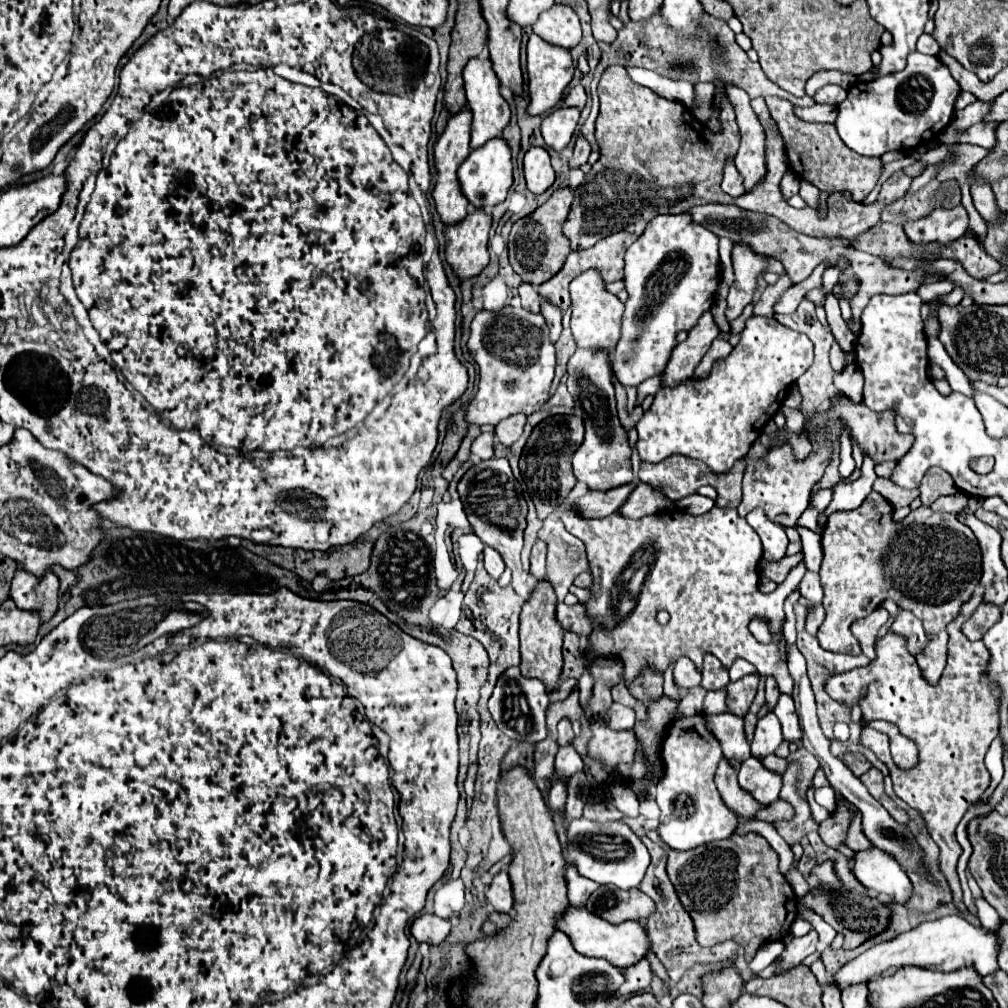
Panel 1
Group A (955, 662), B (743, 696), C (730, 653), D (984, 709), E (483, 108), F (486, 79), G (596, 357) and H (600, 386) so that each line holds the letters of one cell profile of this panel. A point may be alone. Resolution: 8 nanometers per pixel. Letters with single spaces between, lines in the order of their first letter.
A D
B
C
E F
G H

